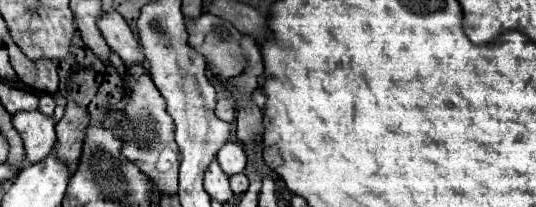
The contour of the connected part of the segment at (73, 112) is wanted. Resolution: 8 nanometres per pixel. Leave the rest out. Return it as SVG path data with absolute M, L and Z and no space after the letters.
M76 104L66 106L66 114L62 120L56 124L56 134L58 134L58 146L56 146L56 156L64 164L68 164L68 170L74 172L80 150L82 150L82 128L90 122L86 108L78 108Z

